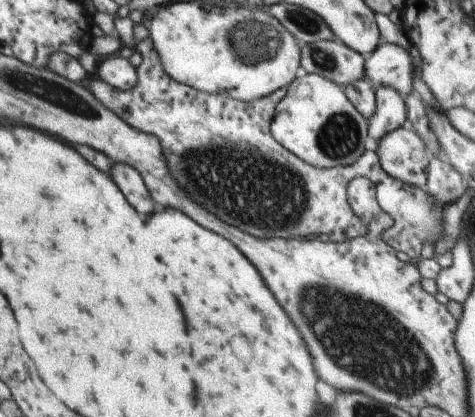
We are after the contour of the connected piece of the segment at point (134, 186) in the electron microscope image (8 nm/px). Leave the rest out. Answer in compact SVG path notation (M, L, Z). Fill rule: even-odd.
M114 162L112 164L112 178L118 184L120 192L126 196L126 200L136 208L136 212L150 216L154 212L153 200L150 198L148 187L140 173L128 164Z

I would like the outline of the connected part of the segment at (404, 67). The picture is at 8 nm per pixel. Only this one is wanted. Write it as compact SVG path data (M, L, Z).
M381 38L382 45L365 59L364 77L374 86L390 86L405 98L412 90L415 69L412 52Z

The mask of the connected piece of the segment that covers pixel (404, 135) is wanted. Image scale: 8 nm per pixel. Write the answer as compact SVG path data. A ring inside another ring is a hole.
M400 126L384 134L378 140L377 156L388 176L408 186L425 188L432 156L415 130Z

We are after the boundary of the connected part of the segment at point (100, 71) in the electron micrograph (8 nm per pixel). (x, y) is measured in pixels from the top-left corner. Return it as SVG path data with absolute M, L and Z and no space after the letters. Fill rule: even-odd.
M110 56L98 64L94 73L100 81L108 83L111 87L128 92L136 86L138 74L136 68L126 58Z

